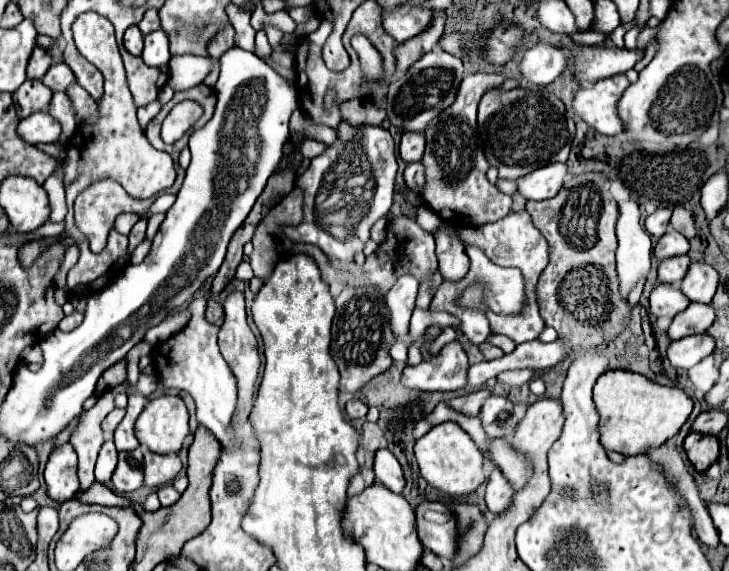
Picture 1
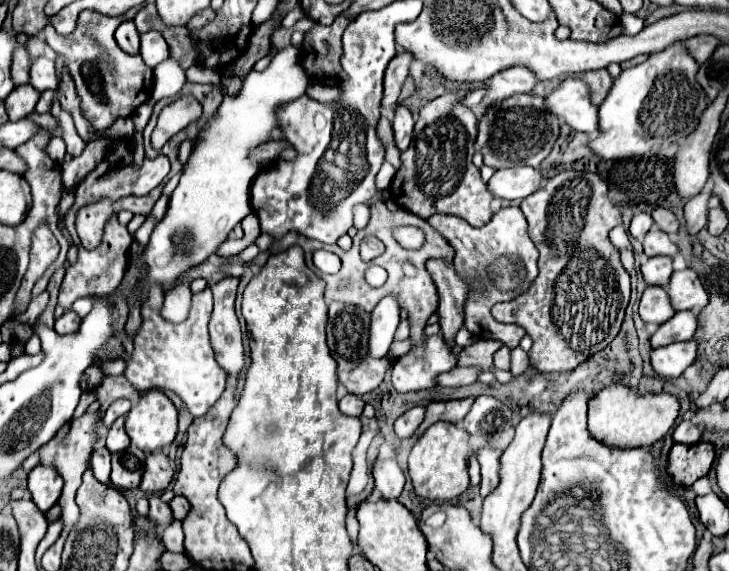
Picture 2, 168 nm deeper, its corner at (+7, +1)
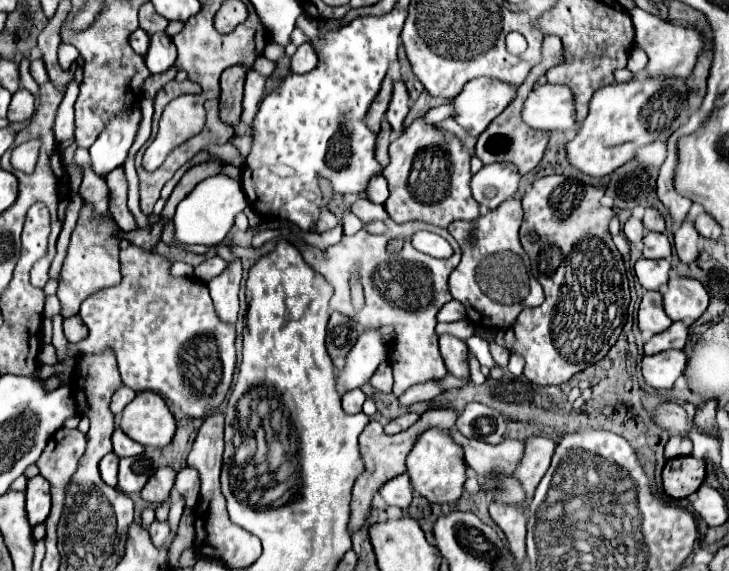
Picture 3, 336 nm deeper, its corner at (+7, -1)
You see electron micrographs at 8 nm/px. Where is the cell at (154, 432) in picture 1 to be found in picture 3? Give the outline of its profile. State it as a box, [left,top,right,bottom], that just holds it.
[120,392,176,446]

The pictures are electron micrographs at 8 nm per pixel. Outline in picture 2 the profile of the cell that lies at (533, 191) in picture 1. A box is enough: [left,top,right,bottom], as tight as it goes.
[488,166,542,200]

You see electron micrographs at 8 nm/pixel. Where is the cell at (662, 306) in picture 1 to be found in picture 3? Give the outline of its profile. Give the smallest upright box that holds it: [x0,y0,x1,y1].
[638,292,672,334]

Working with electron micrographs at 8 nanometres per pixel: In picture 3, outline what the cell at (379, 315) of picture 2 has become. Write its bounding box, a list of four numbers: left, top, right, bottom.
[336,330,386,390]

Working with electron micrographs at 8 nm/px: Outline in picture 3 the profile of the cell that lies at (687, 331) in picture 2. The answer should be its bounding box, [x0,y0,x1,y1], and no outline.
[644,322,688,356]

